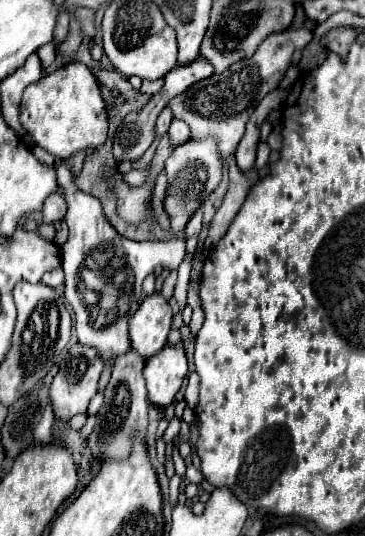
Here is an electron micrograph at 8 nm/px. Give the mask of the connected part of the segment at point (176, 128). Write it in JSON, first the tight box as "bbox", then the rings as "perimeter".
{"bbox":[169,119,191,145],"perimeter":[[[173,119],[171,127],[169,127],[169,139],[173,145],[181,145],[181,143],[189,141],[191,139],[189,125],[185,125],[185,121],[181,121],[181,119]]]}

